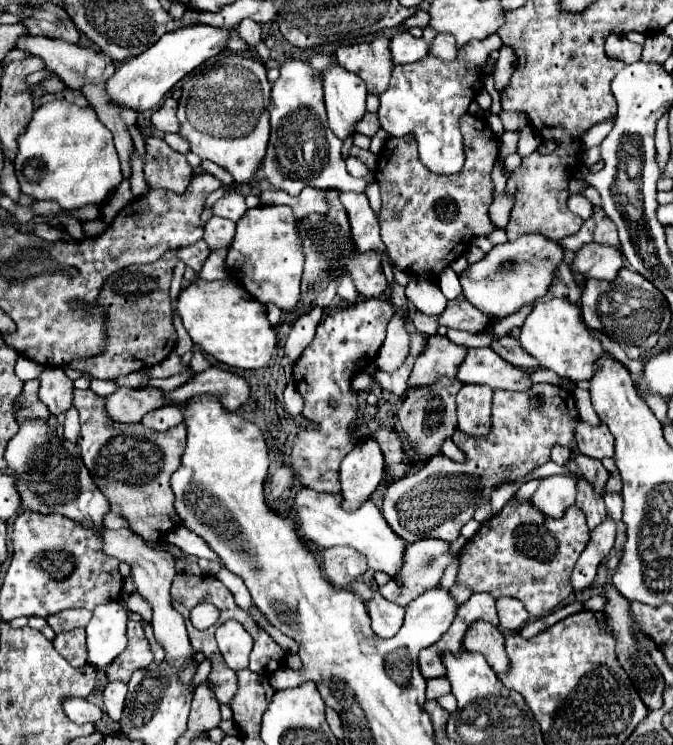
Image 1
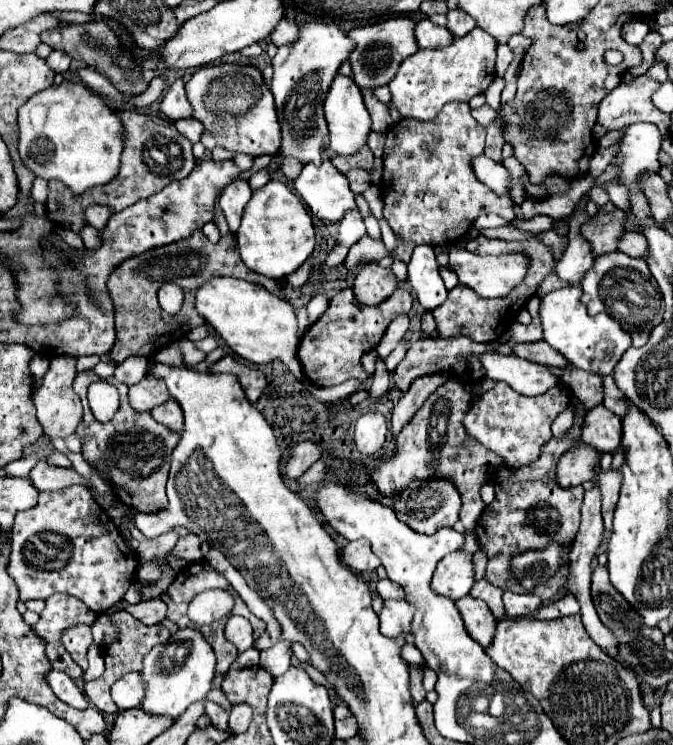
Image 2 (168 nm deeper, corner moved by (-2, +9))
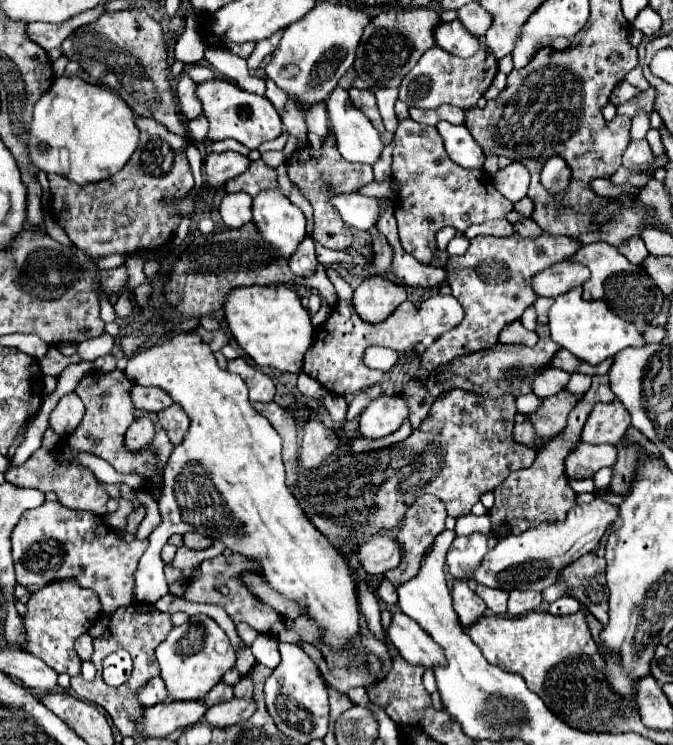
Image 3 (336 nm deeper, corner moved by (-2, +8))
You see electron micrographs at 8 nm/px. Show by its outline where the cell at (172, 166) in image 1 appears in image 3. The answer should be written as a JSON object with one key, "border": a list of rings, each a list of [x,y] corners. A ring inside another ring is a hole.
{"border":[[[135,118],[135,126],[141,132],[139,146],[131,160],[115,176],[81,188],[67,178],[49,174],[49,212],[55,220],[59,220],[59,226],[67,232],[71,242],[89,258],[125,254],[141,248],[153,250],[169,242],[175,236],[179,218],[171,216],[163,200],[179,198],[195,186],[189,160],[185,156],[189,140],[167,130],[153,118]]]}

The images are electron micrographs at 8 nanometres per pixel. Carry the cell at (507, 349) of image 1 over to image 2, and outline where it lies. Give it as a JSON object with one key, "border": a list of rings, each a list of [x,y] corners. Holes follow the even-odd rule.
{"border":[[[543,341],[521,343],[515,347],[515,355],[521,359],[527,359],[531,363],[539,363],[539,365],[555,367],[555,369],[563,369],[569,365],[561,353],[557,353],[555,349],[551,349],[551,345],[545,345]]]}

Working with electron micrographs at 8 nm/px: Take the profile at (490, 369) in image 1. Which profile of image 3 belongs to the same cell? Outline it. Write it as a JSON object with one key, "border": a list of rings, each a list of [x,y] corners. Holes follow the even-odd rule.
{"border":[[[545,366],[541,370],[535,370],[535,374],[531,378],[533,378],[531,380],[533,394],[539,398],[547,398],[547,396],[561,392],[569,382],[569,374],[559,368],[553,368],[553,366]]]}

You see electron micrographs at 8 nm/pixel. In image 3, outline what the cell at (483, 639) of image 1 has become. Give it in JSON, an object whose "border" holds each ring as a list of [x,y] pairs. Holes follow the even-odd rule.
{"border":[[[463,580],[455,582],[451,596],[453,596],[453,608],[459,616],[461,626],[471,628],[479,618],[485,616],[485,610],[487,610],[485,602],[469,588],[467,582],[463,582]]]}

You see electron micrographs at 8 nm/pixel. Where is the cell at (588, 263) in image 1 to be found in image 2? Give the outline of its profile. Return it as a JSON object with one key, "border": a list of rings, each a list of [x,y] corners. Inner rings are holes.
{"border":[[[579,227],[569,229],[569,245],[563,251],[561,259],[555,265],[555,273],[561,281],[569,285],[579,285],[585,277],[585,273],[591,269],[595,255],[591,253],[587,241],[579,237]]]}

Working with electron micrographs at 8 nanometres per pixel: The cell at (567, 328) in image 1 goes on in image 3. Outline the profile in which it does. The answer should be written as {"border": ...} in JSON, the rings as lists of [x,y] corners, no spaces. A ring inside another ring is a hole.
{"border":[[[581,286],[555,298],[553,306],[549,308],[549,328],[551,328],[551,338],[561,348],[567,348],[579,360],[593,364],[593,366],[601,364],[607,358],[613,358],[619,350],[623,350],[627,346],[643,346],[645,344],[637,324],[623,322],[601,300],[585,302],[581,298]]]}

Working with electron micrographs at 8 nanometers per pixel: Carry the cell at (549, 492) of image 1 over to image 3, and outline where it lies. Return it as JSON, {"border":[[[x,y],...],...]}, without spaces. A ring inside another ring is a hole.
{"border":[[[579,442],[575,450],[569,452],[565,460],[565,472],[571,480],[593,478],[603,466],[613,466],[617,458],[617,448],[611,444],[583,444]]]}

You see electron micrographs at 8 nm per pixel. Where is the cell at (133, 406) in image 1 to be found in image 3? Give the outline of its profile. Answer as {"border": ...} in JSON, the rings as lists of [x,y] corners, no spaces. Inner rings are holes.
{"border":[[[133,384],[131,400],[133,400],[135,408],[145,410],[145,412],[159,412],[173,404],[171,396],[167,396],[161,388],[145,388],[139,384]]]}

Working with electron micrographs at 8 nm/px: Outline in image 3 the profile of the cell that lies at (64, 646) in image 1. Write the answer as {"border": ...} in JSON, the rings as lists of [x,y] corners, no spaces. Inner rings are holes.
{"border":[[[83,634],[75,640],[75,650],[77,650],[81,660],[91,660],[91,656],[93,656],[93,644],[91,642],[93,640],[91,640],[89,634]]]}

